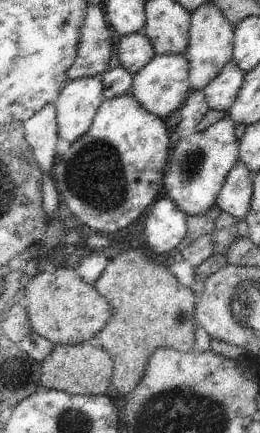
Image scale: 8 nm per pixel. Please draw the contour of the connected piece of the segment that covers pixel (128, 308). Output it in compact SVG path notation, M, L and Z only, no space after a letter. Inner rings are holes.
M130 249L109 261L109 265L93 287L104 295L114 307L114 315L106 323L106 327L98 333L100 348L103 348L112 359L113 375L111 384L116 388L117 400L127 397L144 376L148 361L159 348L173 348L180 352L191 351L195 345L195 306L198 303L198 291L188 288L177 281L171 271L150 257L144 256L140 249Z

